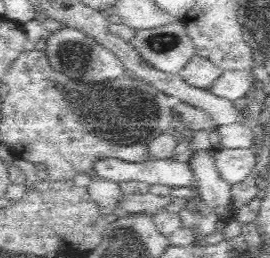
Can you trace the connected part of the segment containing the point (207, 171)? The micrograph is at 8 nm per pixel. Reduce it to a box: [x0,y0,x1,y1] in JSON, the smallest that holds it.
[183,149,229,206]

